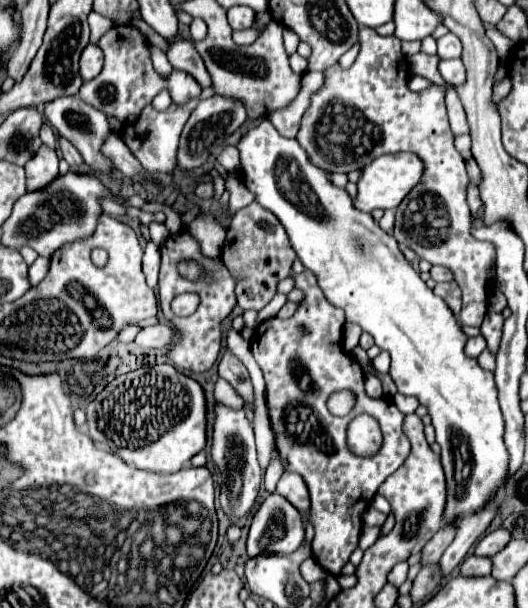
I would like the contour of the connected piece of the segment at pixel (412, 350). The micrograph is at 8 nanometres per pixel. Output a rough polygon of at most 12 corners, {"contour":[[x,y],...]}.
{"contour":[[265,119],[239,139],[345,319],[429,407],[443,527],[509,477],[493,373],[369,213]]}

